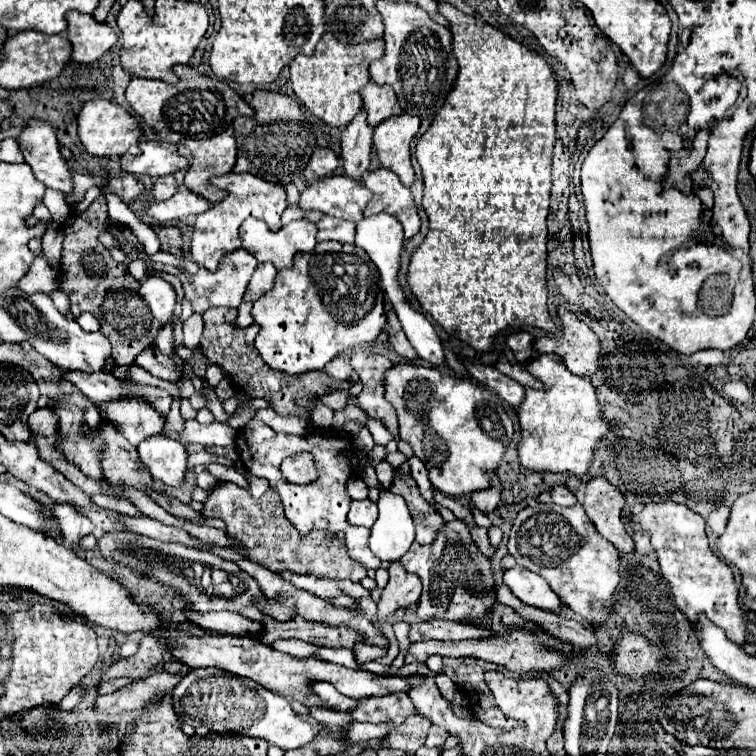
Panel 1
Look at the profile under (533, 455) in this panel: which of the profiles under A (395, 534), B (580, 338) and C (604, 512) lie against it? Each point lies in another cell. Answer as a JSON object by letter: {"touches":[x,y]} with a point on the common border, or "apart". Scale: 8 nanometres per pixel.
{"A":"apart","B":{"touches":[563,363]},"C":{"touches":[576,476]}}

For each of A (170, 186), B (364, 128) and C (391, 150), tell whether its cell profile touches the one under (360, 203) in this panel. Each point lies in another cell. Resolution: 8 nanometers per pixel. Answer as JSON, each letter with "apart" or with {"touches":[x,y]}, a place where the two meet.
{"A":"apart","B":{"touches":[349,176]},"C":"apart"}

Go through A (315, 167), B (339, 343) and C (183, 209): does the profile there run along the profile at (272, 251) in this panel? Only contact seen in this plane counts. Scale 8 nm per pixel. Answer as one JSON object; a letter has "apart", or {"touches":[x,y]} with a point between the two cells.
{"A":"apart","B":{"touches":[294,255]},"C":"apart"}

